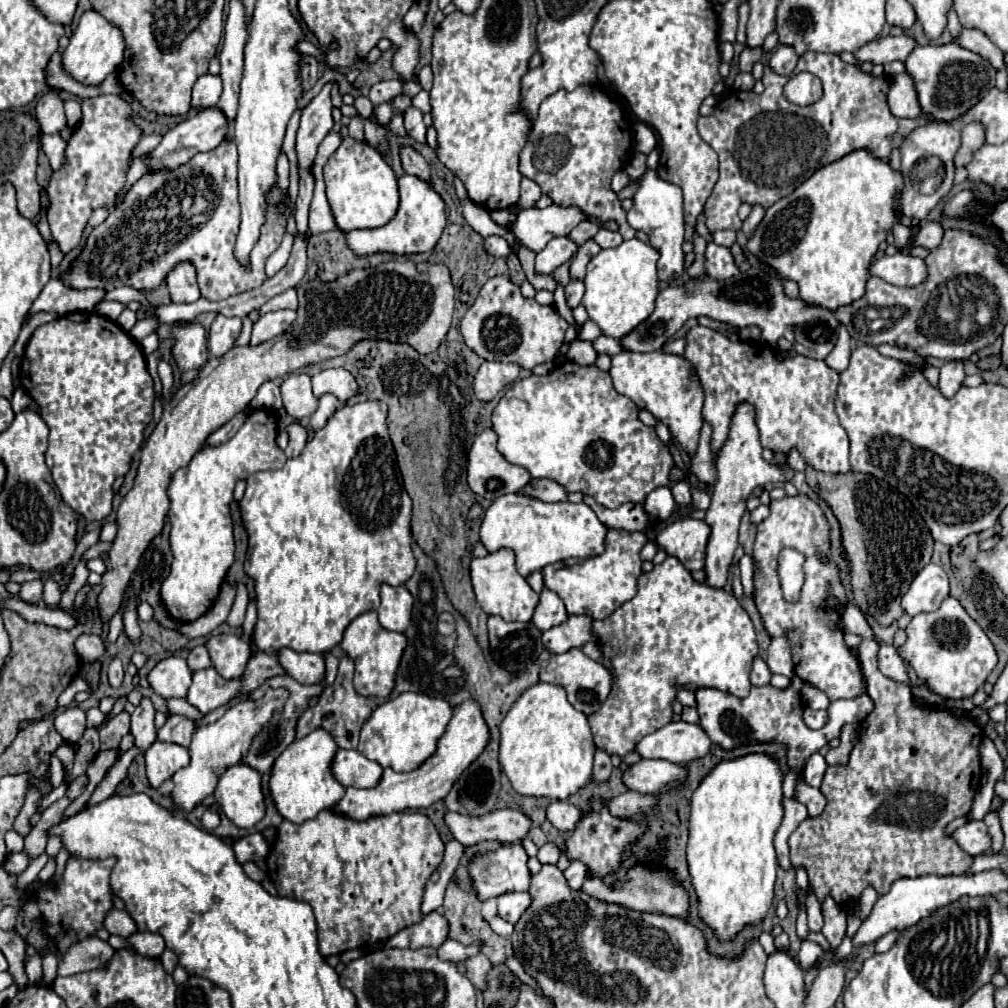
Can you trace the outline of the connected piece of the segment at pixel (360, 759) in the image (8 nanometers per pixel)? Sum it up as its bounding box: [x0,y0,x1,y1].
[332,750,382,788]

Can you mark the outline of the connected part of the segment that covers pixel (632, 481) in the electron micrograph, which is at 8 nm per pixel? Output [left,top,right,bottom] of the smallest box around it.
[492,362,674,508]

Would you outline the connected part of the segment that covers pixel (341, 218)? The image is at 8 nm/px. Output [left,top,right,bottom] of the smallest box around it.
[324,128,398,232]

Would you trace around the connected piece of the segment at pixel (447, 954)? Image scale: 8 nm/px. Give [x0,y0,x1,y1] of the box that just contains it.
[438,940,480,962]

